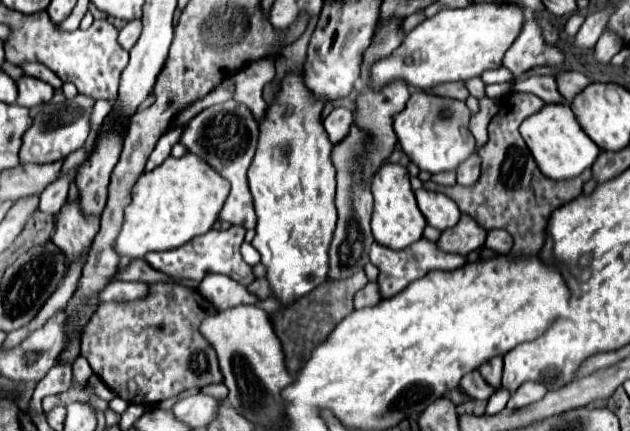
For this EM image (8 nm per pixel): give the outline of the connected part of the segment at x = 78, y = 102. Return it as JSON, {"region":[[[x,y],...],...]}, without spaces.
{"region":[[[78,93],[74,99],[64,103],[42,105],[42,111],[36,115],[32,127],[24,135],[20,151],[22,163],[54,163],[68,157],[68,153],[74,153],[84,147],[90,135],[90,115],[94,103],[96,101],[92,101],[92,97],[84,97],[82,93]]]}

